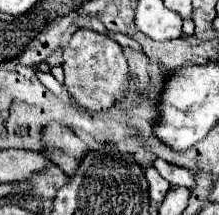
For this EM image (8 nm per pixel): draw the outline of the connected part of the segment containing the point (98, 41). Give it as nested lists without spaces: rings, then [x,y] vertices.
[[[81,27],[71,35],[63,57],[65,87],[81,107],[97,113],[111,107],[111,103],[121,103],[125,99],[125,91],[129,85],[129,67],[117,41],[103,33]]]

